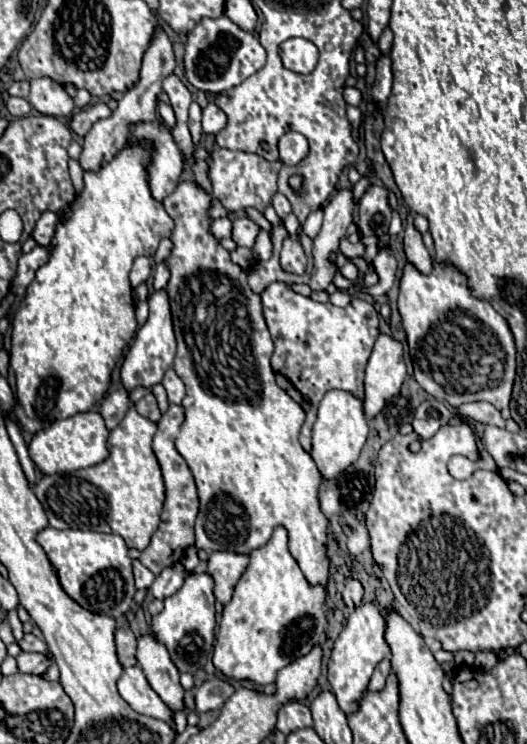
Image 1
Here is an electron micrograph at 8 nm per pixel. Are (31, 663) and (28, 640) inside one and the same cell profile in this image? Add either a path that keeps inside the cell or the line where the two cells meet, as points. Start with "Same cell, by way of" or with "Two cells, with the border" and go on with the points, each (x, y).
Two cells, with the border (23, 651), (43, 654), (43, 656), (46, 656), (52, 663)

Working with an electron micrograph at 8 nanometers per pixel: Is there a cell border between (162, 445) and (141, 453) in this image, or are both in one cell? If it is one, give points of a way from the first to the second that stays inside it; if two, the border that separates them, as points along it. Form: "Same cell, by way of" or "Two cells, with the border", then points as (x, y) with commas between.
Two cells, with the border (155, 532), (159, 527), (160, 513), (165, 501), (165, 485), (161, 467), (152, 449), (152, 439), (158, 430), (157, 423)

